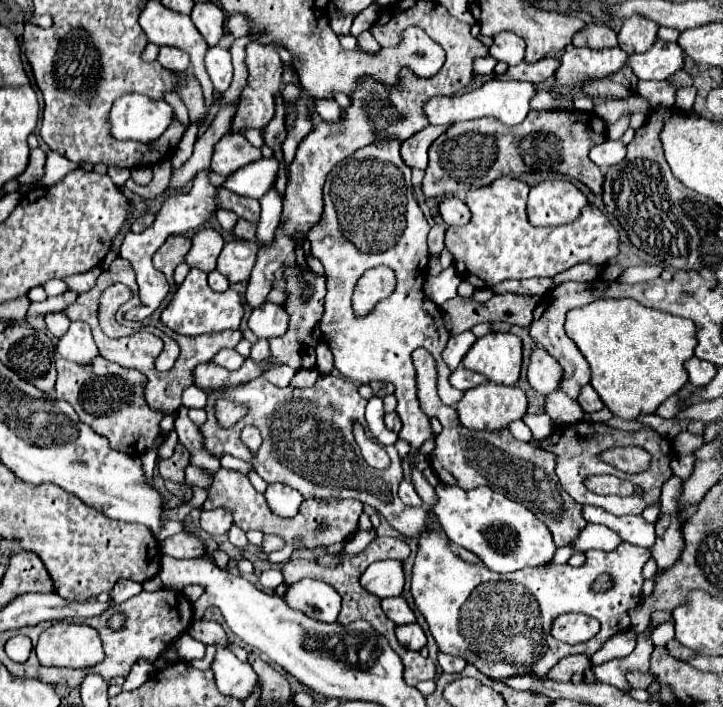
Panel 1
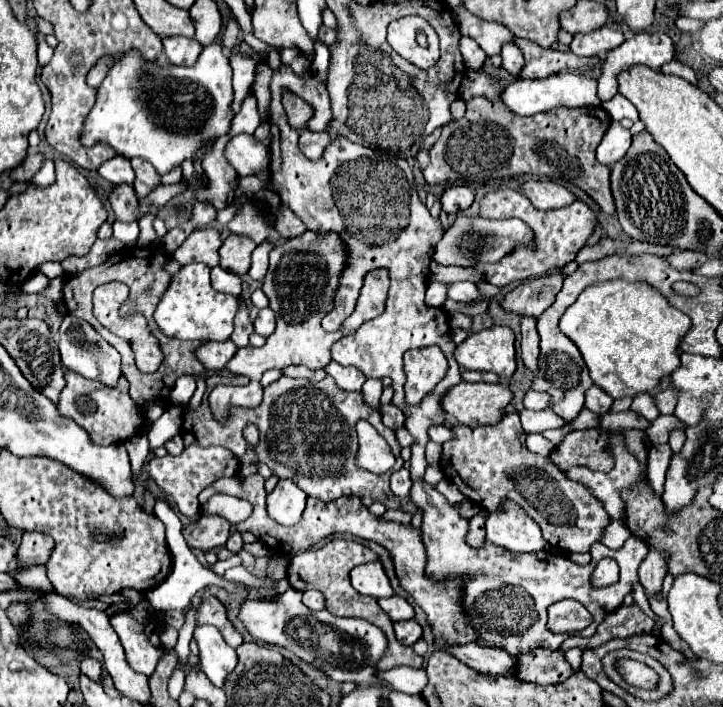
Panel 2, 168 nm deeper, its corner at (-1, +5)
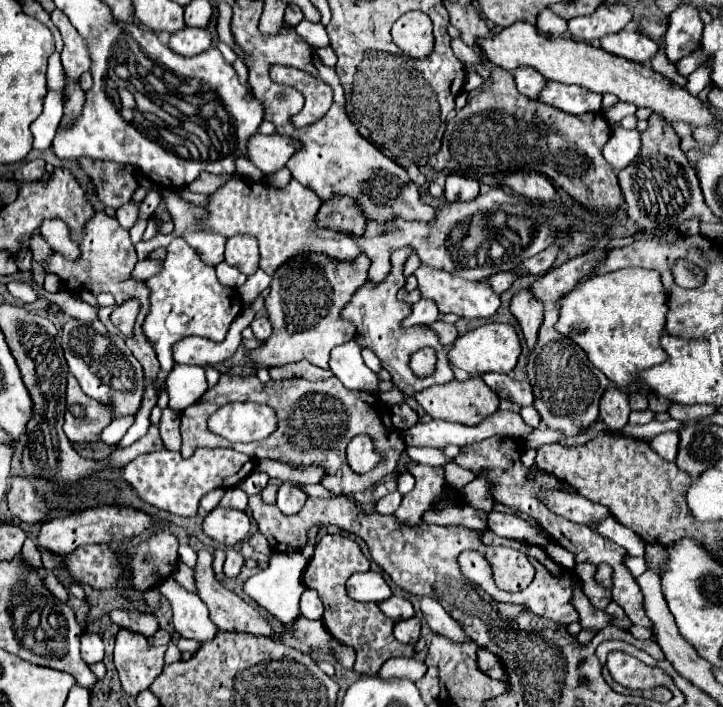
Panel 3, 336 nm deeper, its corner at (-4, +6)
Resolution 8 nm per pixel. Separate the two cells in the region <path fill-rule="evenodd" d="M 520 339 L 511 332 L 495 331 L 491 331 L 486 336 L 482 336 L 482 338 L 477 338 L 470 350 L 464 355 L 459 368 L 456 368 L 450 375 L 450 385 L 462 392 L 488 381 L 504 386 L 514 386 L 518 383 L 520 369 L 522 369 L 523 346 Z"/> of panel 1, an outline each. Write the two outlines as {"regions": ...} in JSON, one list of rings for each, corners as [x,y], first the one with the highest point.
{"regions":[[[[491,331],[477,338],[464,355],[461,366],[479,372],[489,382],[504,386],[518,383],[522,369],[522,340],[511,332]]],[[[459,365],[459,368],[456,368],[456,370],[452,372],[452,375],[450,375],[449,382],[450,385],[457,388],[457,390],[466,392],[466,390],[488,382],[488,380],[482,374],[479,374],[479,372],[467,370]]]]}

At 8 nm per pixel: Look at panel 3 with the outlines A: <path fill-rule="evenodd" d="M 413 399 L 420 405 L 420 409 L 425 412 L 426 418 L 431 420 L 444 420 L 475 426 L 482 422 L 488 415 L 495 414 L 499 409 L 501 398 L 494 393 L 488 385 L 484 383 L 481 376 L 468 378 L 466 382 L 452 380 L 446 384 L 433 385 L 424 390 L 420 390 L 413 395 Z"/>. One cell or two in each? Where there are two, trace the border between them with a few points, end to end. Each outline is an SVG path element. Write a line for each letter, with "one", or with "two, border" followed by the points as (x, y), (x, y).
A: one

